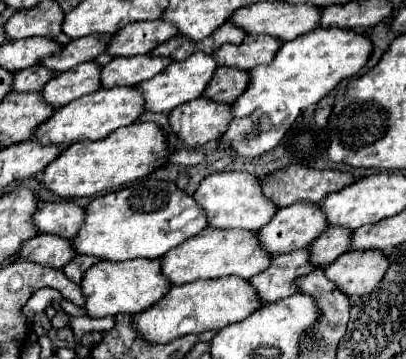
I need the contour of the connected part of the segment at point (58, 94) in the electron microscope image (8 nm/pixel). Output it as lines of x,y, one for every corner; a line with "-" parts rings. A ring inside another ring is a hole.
83,62
81,66
61,72
53,80
49,80
41,94
53,108
59,108
99,88
101,88
101,66
97,62

